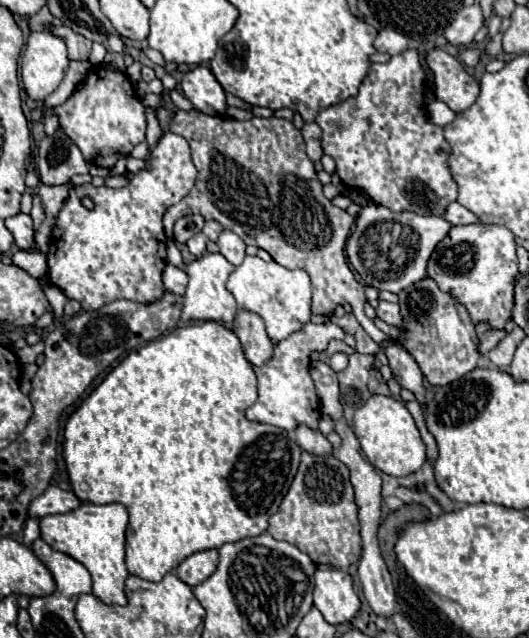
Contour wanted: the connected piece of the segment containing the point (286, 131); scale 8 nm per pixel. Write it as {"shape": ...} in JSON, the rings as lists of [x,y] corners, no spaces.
{"shape":[[[178,109],[170,131],[188,141],[198,169],[192,191],[164,215],[164,231],[170,239],[174,221],[184,215],[198,213],[204,219],[214,219],[224,229],[240,235],[246,245],[266,249],[276,263],[288,269],[304,269],[312,279],[314,315],[330,315],[338,305],[348,303],[358,323],[376,343],[390,341],[364,315],[364,287],[356,281],[344,255],[354,217],[324,197],[314,163],[306,155],[302,133],[292,121],[278,117],[236,121],[220,115],[212,117],[198,109]]]}

